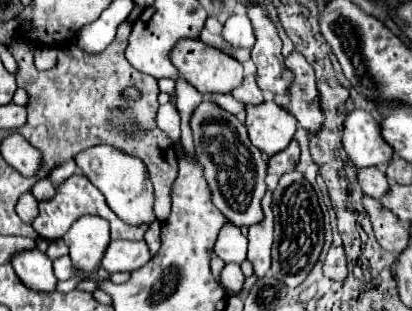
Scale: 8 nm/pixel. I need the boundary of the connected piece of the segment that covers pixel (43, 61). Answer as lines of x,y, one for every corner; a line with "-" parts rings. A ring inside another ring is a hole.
38,46
34,50
34,64
38,70
50,70
52,66
56,66
56,48

